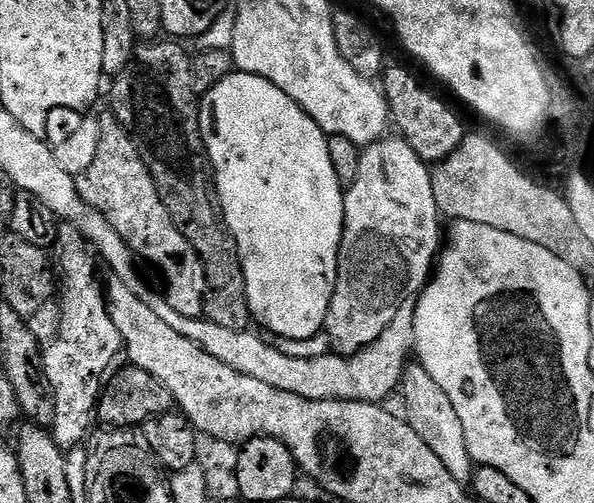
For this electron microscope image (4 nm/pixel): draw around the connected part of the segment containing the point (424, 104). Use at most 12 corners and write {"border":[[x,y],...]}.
{"border":[[386,66],[392,126],[427,165],[455,153],[460,117],[407,68]]}

